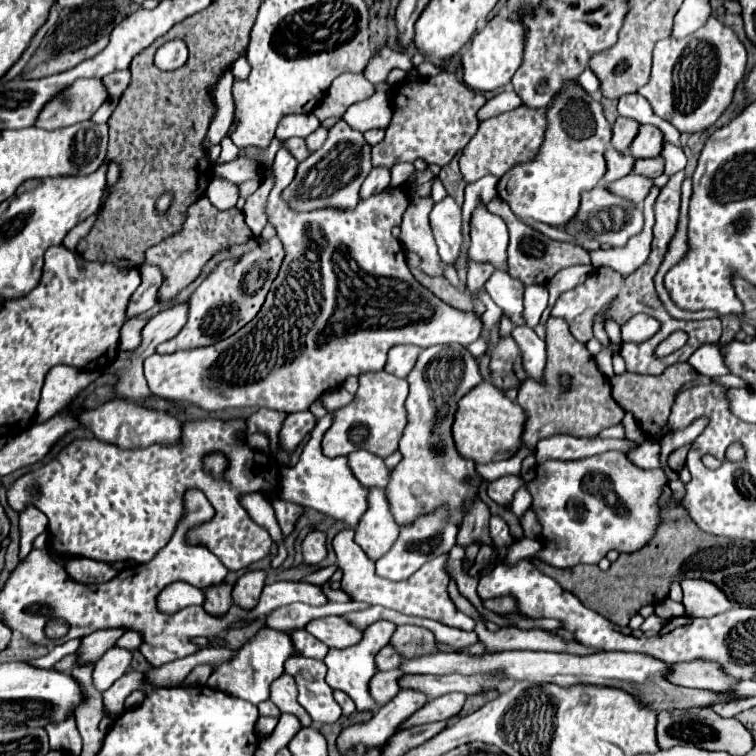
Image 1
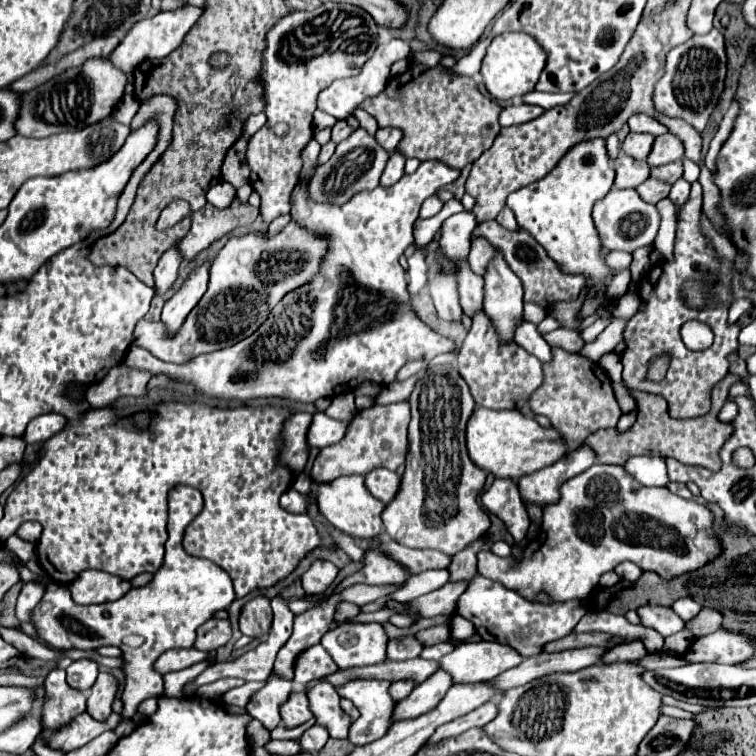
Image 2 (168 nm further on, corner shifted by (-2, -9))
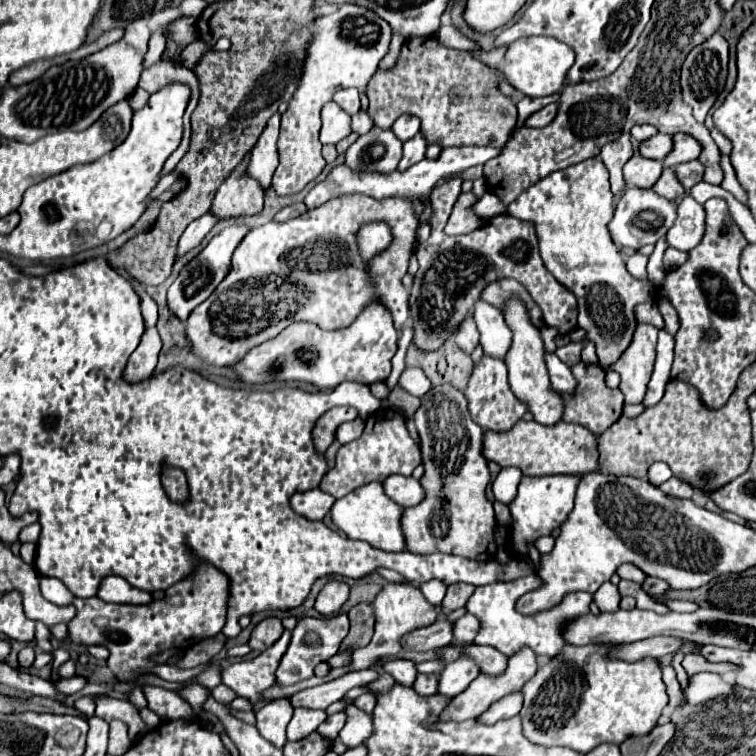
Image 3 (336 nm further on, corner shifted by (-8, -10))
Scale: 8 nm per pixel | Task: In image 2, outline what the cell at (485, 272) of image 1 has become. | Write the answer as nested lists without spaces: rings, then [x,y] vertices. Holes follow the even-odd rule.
[[[483,309],[475,311],[471,321],[471,329],[459,349],[457,367],[467,381],[475,403],[489,409],[521,409],[543,381],[541,361],[515,341],[503,341],[501,335],[495,333],[497,329]]]

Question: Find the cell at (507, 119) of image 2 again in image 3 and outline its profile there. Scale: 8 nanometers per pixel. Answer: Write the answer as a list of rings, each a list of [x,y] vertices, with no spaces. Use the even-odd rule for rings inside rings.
[[[553,102],[549,106],[545,106],[543,110],[539,110],[537,114],[533,114],[527,122],[527,126],[547,126],[553,122],[553,118],[557,116],[557,108],[559,108],[559,102]]]

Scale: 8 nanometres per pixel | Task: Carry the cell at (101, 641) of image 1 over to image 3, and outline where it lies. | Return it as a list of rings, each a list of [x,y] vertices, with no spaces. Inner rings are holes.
[[[71,676],[71,678],[57,678],[57,680],[51,680],[55,684],[55,690],[61,692],[61,694],[75,694],[79,690],[83,690],[87,686],[87,680],[83,676]]]

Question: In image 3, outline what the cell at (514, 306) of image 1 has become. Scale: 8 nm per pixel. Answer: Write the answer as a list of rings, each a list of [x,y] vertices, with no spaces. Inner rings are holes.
[[[547,354],[545,362],[547,362],[547,370],[549,370],[549,376],[551,376],[553,390],[561,392],[561,394],[575,394],[577,382],[575,382],[569,366],[565,366],[555,354]]]

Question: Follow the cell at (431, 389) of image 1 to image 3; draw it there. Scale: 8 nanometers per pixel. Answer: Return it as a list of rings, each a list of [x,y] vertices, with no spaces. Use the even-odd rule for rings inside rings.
[[[453,386],[431,388],[421,400],[415,424],[421,436],[425,466],[421,484],[427,496],[419,506],[403,510],[401,526],[407,538],[407,550],[413,554],[455,554],[477,562],[493,560],[497,554],[497,544],[493,540],[495,514],[485,496],[491,476],[487,460],[481,454],[483,430],[471,420],[463,392],[453,390]]]

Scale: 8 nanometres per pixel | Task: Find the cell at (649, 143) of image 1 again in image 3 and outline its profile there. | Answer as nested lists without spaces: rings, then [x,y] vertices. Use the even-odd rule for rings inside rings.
[[[675,134],[673,140],[675,140],[673,152],[663,160],[663,166],[677,166],[677,164],[683,164],[683,162],[699,158],[701,144],[693,136],[689,136],[689,134]]]

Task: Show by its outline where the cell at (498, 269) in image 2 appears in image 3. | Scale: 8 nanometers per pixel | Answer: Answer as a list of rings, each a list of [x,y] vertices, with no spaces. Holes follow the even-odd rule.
[[[511,298],[505,304],[503,316],[505,316],[505,322],[509,322],[509,328],[513,330],[513,346],[509,348],[509,354],[505,358],[511,390],[519,398],[519,402],[523,402],[527,406],[527,410],[533,414],[535,422],[553,426],[563,416],[563,398],[561,398],[561,394],[551,390],[549,374],[547,374],[547,366],[545,366],[545,346],[543,346],[541,334],[531,324],[531,320],[525,312],[525,304],[521,304],[521,300],[517,300],[517,298]]]

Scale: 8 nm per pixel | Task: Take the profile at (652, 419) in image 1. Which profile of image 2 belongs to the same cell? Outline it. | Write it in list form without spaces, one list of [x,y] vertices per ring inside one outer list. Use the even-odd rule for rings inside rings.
[[[727,375],[723,381],[719,381],[719,385],[713,387],[713,405],[711,405],[709,413],[703,417],[693,417],[693,419],[673,419],[669,415],[669,403],[665,397],[631,389],[631,397],[637,403],[635,425],[623,435],[617,435],[615,429],[597,431],[595,435],[587,437],[585,443],[595,449],[599,463],[621,465],[625,459],[629,459],[633,455],[649,455],[673,458],[681,463],[687,463],[687,465],[701,465],[705,469],[718,472],[721,469],[721,461],[717,457],[717,451],[719,451],[719,445],[723,445],[723,439],[727,439],[731,435],[731,423],[717,421],[717,413],[723,407],[723,403],[727,401],[729,387],[735,381],[739,381],[735,375]]]

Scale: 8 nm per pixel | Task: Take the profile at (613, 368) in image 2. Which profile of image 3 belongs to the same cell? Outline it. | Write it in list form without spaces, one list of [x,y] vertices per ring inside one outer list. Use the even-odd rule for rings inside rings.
[[[591,158],[549,174],[525,190],[517,202],[511,202],[507,214],[535,224],[543,264],[557,282],[575,294],[579,328],[583,328],[587,340],[595,344],[599,364],[613,364],[631,344],[637,328],[635,306],[653,300],[655,286],[627,272],[625,260],[611,240],[607,224],[613,218],[613,194],[605,164],[599,158]]]

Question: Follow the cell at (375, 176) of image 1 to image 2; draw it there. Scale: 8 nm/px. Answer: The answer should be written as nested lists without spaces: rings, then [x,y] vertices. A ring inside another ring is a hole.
[[[393,153],[389,157],[389,161],[387,161],[387,167],[385,167],[383,175],[381,175],[381,183],[379,185],[381,187],[395,185],[403,177],[403,165],[405,165],[405,157],[399,155],[399,153]]]

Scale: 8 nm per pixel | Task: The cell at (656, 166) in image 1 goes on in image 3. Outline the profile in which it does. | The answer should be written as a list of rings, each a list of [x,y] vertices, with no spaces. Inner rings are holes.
[[[691,160],[685,164],[675,166],[677,170],[677,178],[681,178],[681,184],[685,186],[685,190],[691,190],[695,184],[699,184],[703,180],[703,164],[699,160]]]

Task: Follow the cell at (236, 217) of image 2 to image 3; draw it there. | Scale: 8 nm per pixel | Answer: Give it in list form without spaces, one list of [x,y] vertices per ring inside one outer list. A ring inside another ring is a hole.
[[[249,152],[241,160],[237,168],[223,180],[213,200],[213,214],[219,218],[229,216],[243,216],[243,214],[257,214],[263,208],[263,188],[255,178],[247,174]]]

